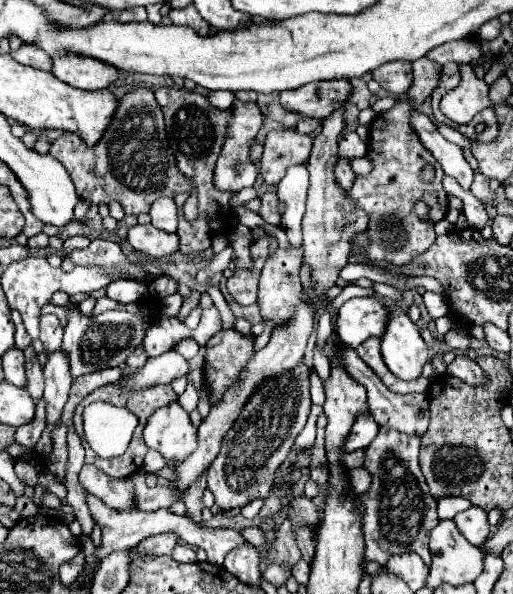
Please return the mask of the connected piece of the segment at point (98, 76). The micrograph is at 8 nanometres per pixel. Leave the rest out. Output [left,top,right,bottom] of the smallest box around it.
[52,54,118,90]

